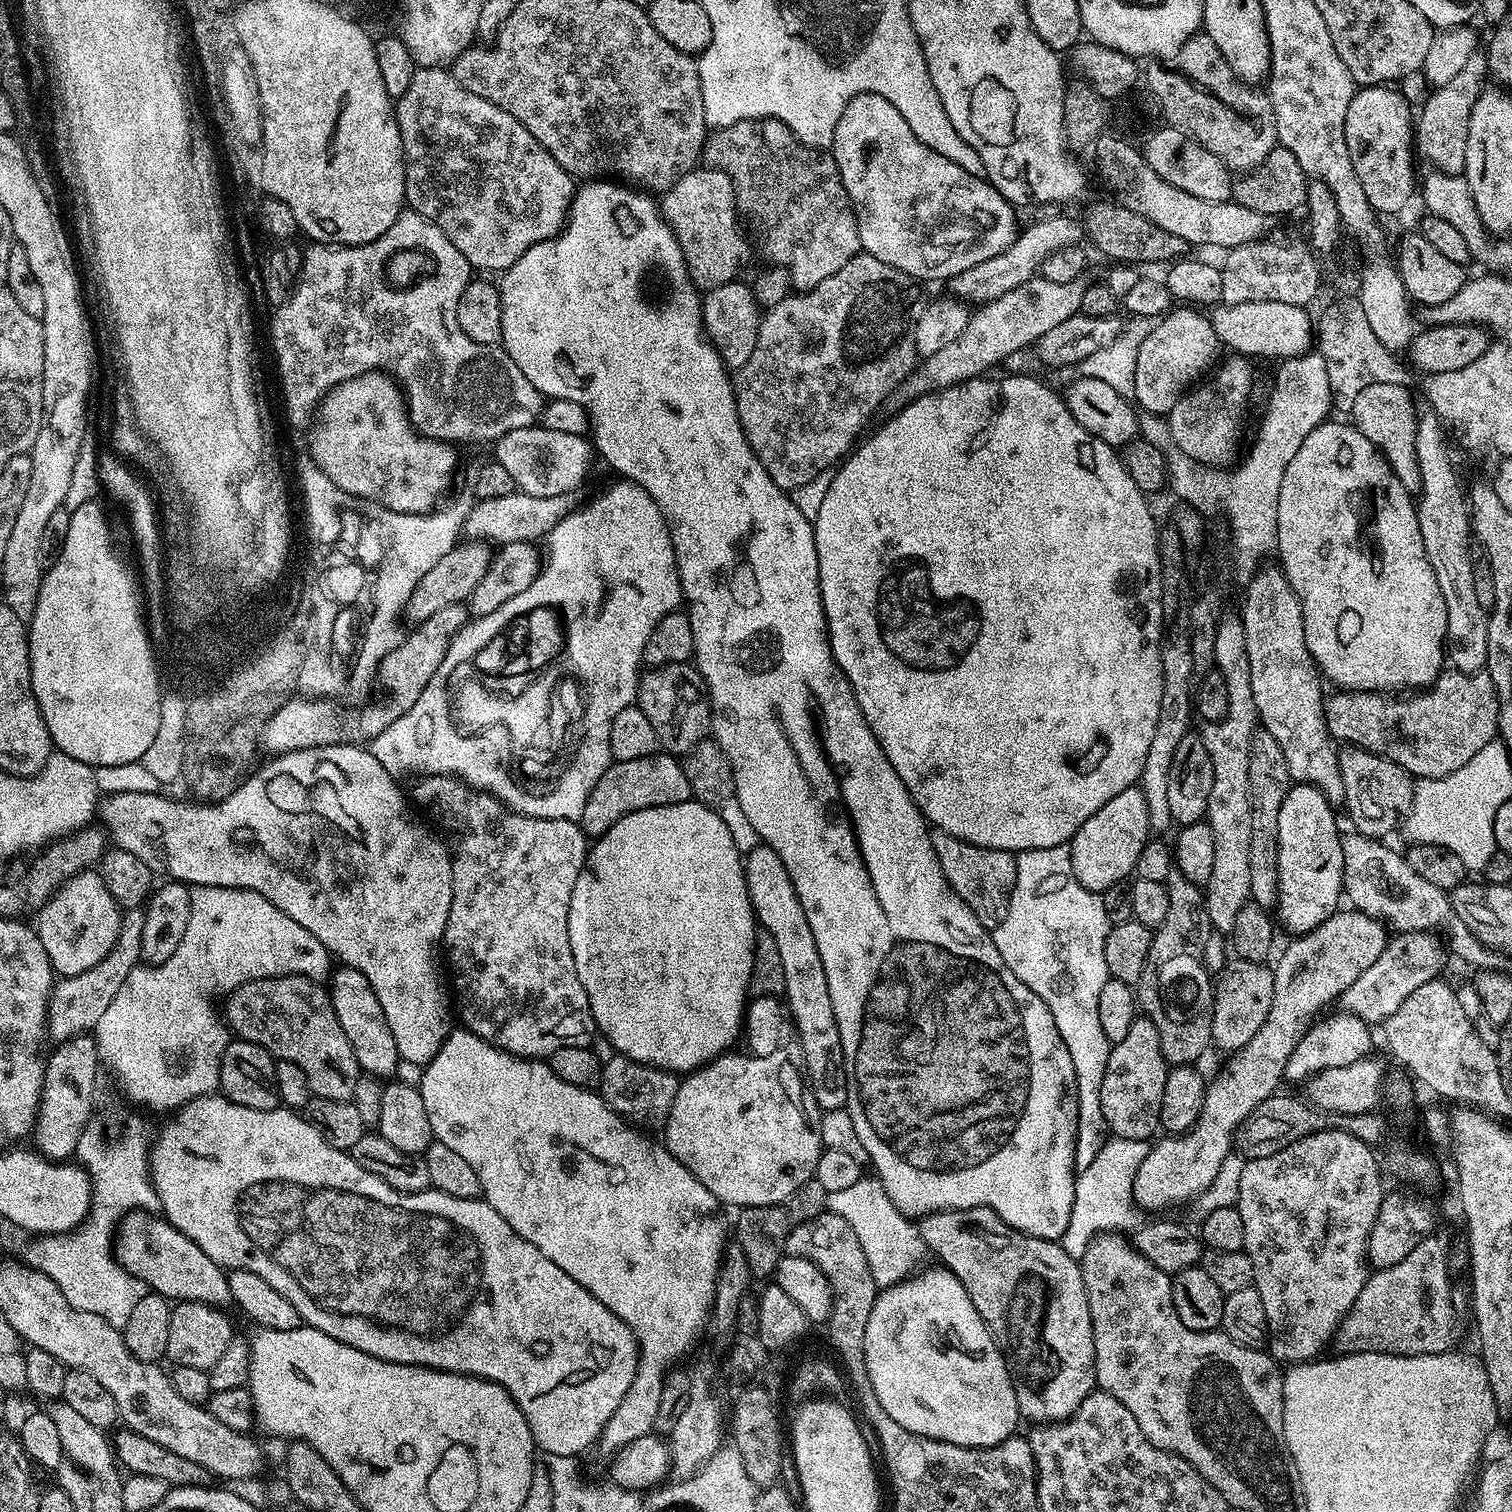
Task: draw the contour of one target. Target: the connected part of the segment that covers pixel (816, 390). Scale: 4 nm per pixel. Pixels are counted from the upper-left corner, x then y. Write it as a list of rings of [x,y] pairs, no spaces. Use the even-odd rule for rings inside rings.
[[[861,254],[850,258],[838,274],[822,278],[818,286],[789,294],[761,315],[754,354],[746,366],[735,369],[734,387],[746,442],[779,488],[806,486],[818,474],[839,465],[861,439],[864,423],[879,410],[880,403],[912,375],[918,364],[914,330],[926,303],[920,288],[902,270]],[[808,335],[816,336],[813,344],[808,344]]]

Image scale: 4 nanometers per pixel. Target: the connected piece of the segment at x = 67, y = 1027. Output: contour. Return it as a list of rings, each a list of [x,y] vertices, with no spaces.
[[[138,907],[127,909],[123,913],[120,929],[118,930],[118,938],[114,942],[110,954],[106,954],[106,958],[102,958],[102,962],[98,962],[98,966],[90,966],[90,970],[82,970],[82,974],[65,976],[53,983],[52,996],[48,1000],[48,1027],[46,1029],[47,1035],[51,1039],[53,1036],[53,1041],[59,1042],[61,1040],[68,1040],[72,1036],[91,1033],[96,1027],[98,1018],[102,1018],[103,1012],[109,1008],[114,994],[118,994],[118,989],[122,987],[122,982],[126,982],[126,977],[131,972],[137,971],[143,954],[142,930],[144,911],[143,907]]]

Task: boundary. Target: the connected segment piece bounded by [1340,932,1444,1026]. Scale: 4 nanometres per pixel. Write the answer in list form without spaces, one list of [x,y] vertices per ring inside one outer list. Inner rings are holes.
[[[1404,932],[1391,937],[1377,962],[1344,991],[1340,999],[1343,1009],[1370,1026],[1381,1025],[1418,987],[1439,977],[1444,950],[1437,938],[1435,933],[1426,932]]]

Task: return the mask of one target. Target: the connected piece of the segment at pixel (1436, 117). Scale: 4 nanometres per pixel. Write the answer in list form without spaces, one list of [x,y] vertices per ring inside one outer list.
[[[1477,50],[1467,59],[1467,63],[1464,63],[1459,73],[1450,82],[1437,87],[1419,109],[1418,119],[1414,124],[1414,144],[1419,155],[1421,152],[1432,163],[1431,167],[1435,171],[1448,172],[1452,176],[1459,176],[1463,173],[1466,166],[1466,136],[1470,130],[1470,112],[1474,110],[1474,102],[1484,91],[1489,76],[1487,55],[1483,51]]]

